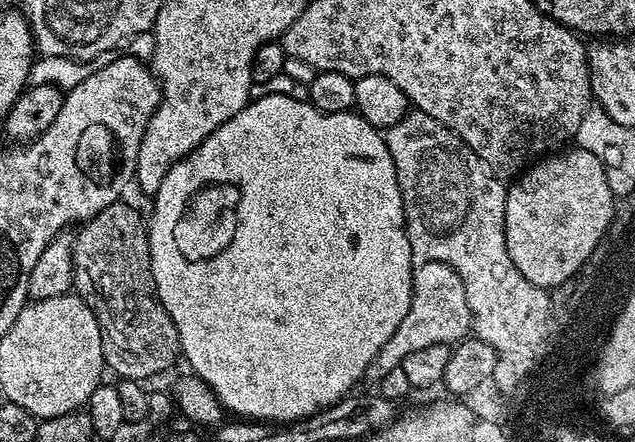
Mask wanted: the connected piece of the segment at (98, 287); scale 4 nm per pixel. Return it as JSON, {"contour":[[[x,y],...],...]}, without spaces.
{"contour":[[[121,200],[110,204],[106,208],[102,208],[102,212],[98,212],[94,217],[88,219],[75,231],[74,241],[72,244],[72,284],[74,293],[87,304],[88,307],[94,312],[94,316],[100,325],[100,331],[104,333],[104,341],[109,347],[112,346],[120,354],[109,353],[106,358],[106,366],[109,371],[112,370],[116,374],[121,374],[119,377],[124,380],[145,380],[151,374],[160,374],[163,370],[168,370],[175,364],[176,358],[181,357],[180,341],[178,340],[178,328],[174,328],[174,320],[170,320],[170,316],[166,312],[166,308],[162,308],[162,300],[158,300],[158,292],[154,284],[154,276],[150,268],[150,256],[148,255],[148,227],[145,219],[140,219],[140,214],[132,206],[127,206],[127,201]]]}

